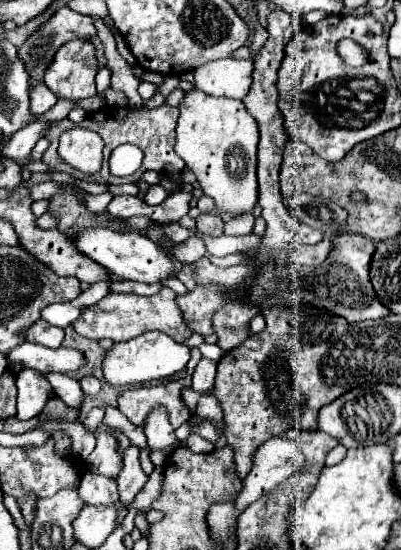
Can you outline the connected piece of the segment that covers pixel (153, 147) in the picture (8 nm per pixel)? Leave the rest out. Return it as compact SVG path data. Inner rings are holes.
M162 105L162 107L156 107L155 109L134 109L129 106L121 108L106 107L106 109L100 109L98 113L88 113L88 117L74 125L70 123L68 119L64 121L58 121L54 123L48 131L46 131L46 137L50 139L50 147L44 151L42 155L42 161L48 163L54 171L66 171L70 173L72 177L87 182L104 184L104 185L118 185L124 183L135 183L138 181L138 177L144 173L144 171L182 171L186 165L182 163L182 159L176 155L174 151L174 143L176 143L176 119L178 119L178 109L176 107L168 107L168 105ZM72 127L84 127L84 129L94 129L96 133L100 133L104 137L104 157L102 168L94 175L87 175L80 172L78 169L72 169L68 165L64 165L64 161L60 159L58 155L58 141L60 141L60 135ZM118 143L134 143L136 147L140 147L144 151L144 163L142 167L134 173L134 175L128 175L128 177L115 177L109 172L109 159L110 153L118 147Z

